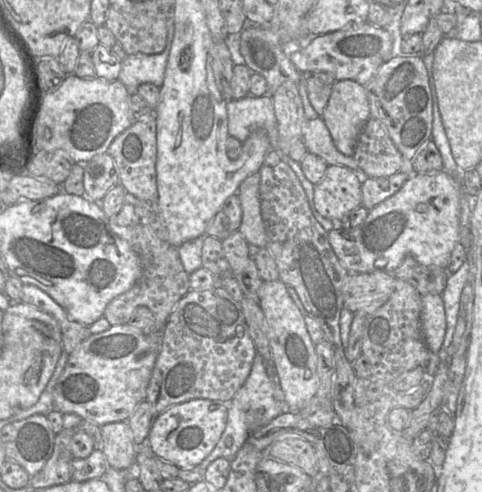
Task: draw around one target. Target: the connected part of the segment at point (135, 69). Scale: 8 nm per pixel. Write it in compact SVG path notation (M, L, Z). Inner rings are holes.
M174 16L167 18L167 42L165 49L158 54L130 54L121 61L118 79L128 91L136 93L142 83L152 83L161 87L164 82L167 60L175 33Z

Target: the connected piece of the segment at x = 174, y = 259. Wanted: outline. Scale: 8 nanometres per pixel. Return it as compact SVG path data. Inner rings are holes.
M126 192L122 209L109 218L113 232L128 242L137 254L142 274L128 291L112 299L103 316L111 326L127 324L138 306L146 306L156 320L156 332L162 333L178 302L190 290L189 274L184 269L178 247L170 243L157 201L141 200Z

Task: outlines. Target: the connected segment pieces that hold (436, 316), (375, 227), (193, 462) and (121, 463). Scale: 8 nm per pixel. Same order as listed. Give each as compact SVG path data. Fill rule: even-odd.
M426 294L421 298L421 329L431 353L439 352L446 332L446 315L442 296Z
M445 170L412 174L394 195L369 210L366 219L357 227L345 229L341 227L341 220L332 220L334 227L328 232L330 245L349 273L392 273L406 256L413 257L423 265L447 268L451 253L460 241L462 193L463 187L459 179Z
M192 399L173 405L154 419L148 435L153 453L179 469L198 466L214 449L227 423L228 403Z
M127 421L112 422L101 426L102 452L108 466L126 469L136 460L137 445Z

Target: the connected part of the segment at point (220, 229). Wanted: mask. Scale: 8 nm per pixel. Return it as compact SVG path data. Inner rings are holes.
M237 193L226 199L212 222L206 229L206 234L220 240L239 230L242 222L242 207Z

